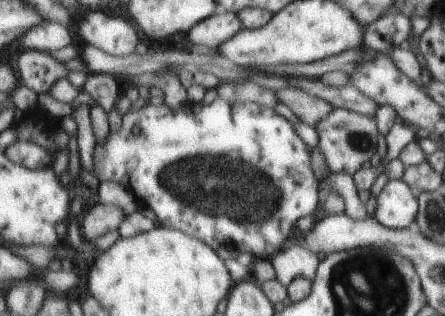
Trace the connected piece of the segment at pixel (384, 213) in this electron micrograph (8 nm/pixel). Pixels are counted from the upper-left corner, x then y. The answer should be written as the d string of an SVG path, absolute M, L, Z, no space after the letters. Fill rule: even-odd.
M403 179L389 180L375 198L372 218L382 227L403 230L414 223L418 214L417 196Z

